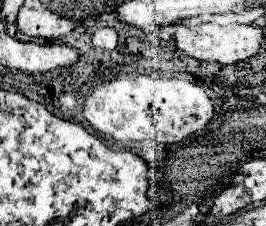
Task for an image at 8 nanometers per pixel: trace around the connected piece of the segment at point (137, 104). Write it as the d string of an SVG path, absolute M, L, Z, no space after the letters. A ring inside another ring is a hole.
M120 76L98 86L86 98L84 116L98 132L112 136L116 142L156 140L162 144L178 144L210 124L214 106L198 84L184 78L160 80L152 76Z

